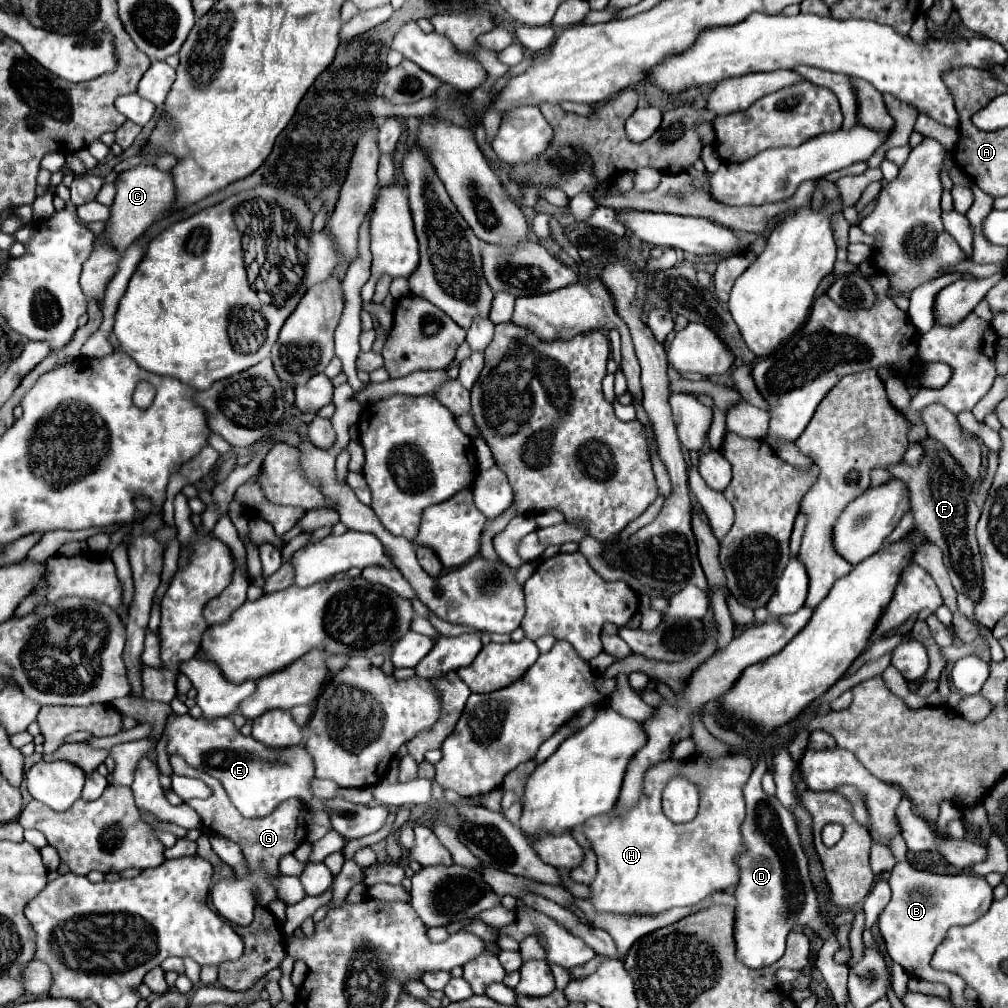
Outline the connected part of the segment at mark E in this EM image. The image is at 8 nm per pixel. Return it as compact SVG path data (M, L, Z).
M169 714L165 722L167 756L181 756L189 766L217 778L227 790L231 802L245 818L261 818L275 810L277 804L289 798L309 802L309 782L313 780L313 760L305 746L293 750L269 750L251 736L243 736L231 718L191 718L189 714Z

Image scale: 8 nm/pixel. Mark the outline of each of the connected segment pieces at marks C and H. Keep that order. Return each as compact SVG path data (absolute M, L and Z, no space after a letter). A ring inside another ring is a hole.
M151 164L121 172L115 180L115 186L117 186L117 194L111 204L111 216L109 216L103 232L97 236L105 236L103 240L109 242L115 250L125 252L127 246L135 238L139 238L153 222L161 220L163 214L173 206L175 186L173 186L173 178L169 172L161 172Z
M737 750L731 754L725 754L717 760L703 762L697 754L677 762L673 758L659 762L651 766L645 772L645 782L641 796L637 800L637 806L629 808L625 814L601 814L597 818L589 818L583 824L583 832L587 840L591 842L591 848L597 854L597 874L589 884L591 898L589 902L595 906L597 912L611 912L611 914L645 914L653 916L659 912L665 912L675 906L693 906L699 904L705 896L723 892L727 888L733 888L739 882L739 866L737 858L741 852L745 852L743 836L741 836L741 824L745 820L745 800L743 800L743 786L749 780L753 772L751 758ZM675 776L683 776L691 784L697 786L701 804L695 820L687 824L675 824L671 822L661 808L661 792L667 786L667 782Z

